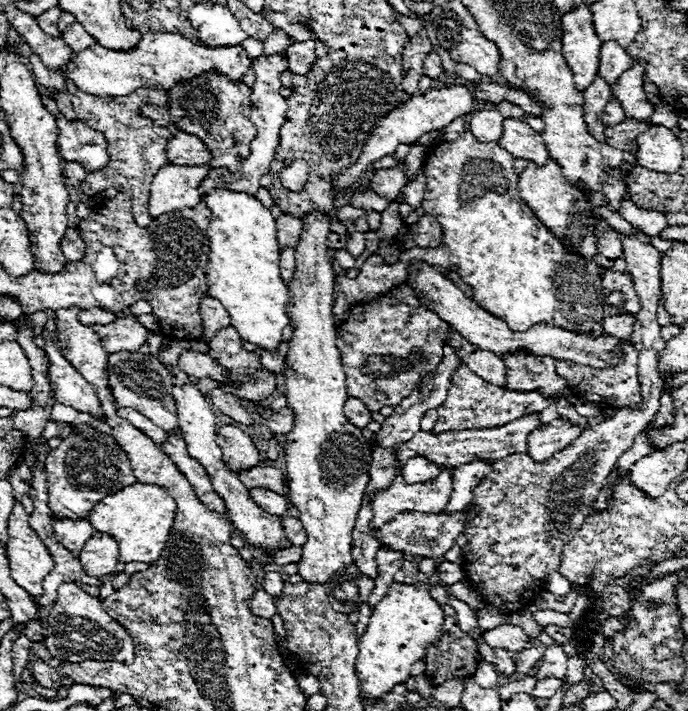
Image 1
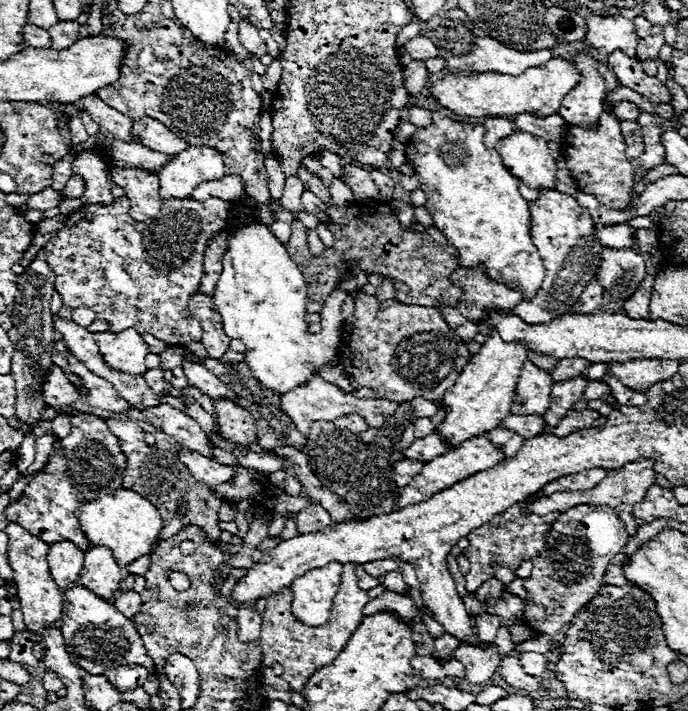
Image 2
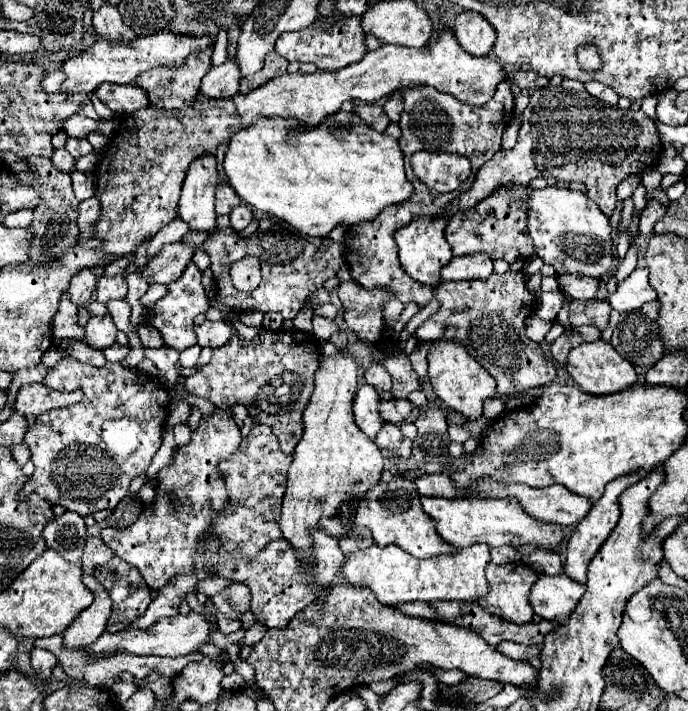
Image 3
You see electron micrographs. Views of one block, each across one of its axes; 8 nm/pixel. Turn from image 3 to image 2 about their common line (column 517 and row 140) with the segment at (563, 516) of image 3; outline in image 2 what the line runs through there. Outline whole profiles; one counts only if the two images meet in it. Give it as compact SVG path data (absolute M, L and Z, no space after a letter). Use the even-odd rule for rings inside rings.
M486 118L484 128L486 128L484 144L488 148L494 148L500 138L506 138L514 132L514 122L508 120L508 118Z

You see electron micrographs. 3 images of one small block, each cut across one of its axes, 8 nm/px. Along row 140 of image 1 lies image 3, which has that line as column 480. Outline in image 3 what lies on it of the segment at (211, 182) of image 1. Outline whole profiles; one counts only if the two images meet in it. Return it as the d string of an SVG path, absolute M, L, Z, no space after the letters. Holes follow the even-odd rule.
M488 254L454 256L442 268L442 280L476 280L492 274L492 258Z

